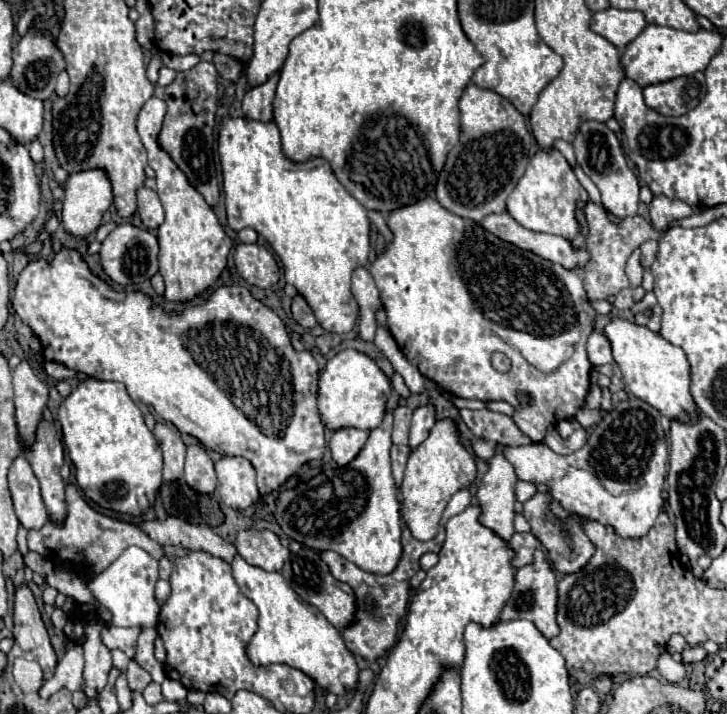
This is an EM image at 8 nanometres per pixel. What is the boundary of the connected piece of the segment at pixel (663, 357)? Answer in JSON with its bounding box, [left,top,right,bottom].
[605,319,699,419]

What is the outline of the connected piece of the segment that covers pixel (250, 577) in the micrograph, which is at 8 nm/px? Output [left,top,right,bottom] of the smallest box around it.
[231,555,359,695]

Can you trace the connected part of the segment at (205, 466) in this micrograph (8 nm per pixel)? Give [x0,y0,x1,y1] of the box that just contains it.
[185,445,215,493]

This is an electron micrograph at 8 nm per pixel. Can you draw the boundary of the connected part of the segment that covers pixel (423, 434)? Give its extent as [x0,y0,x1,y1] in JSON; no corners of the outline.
[409,403,435,449]

